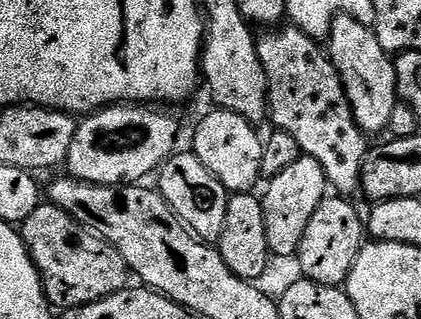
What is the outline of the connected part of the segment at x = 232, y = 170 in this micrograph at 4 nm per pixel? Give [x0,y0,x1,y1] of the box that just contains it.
[191,109,263,193]

